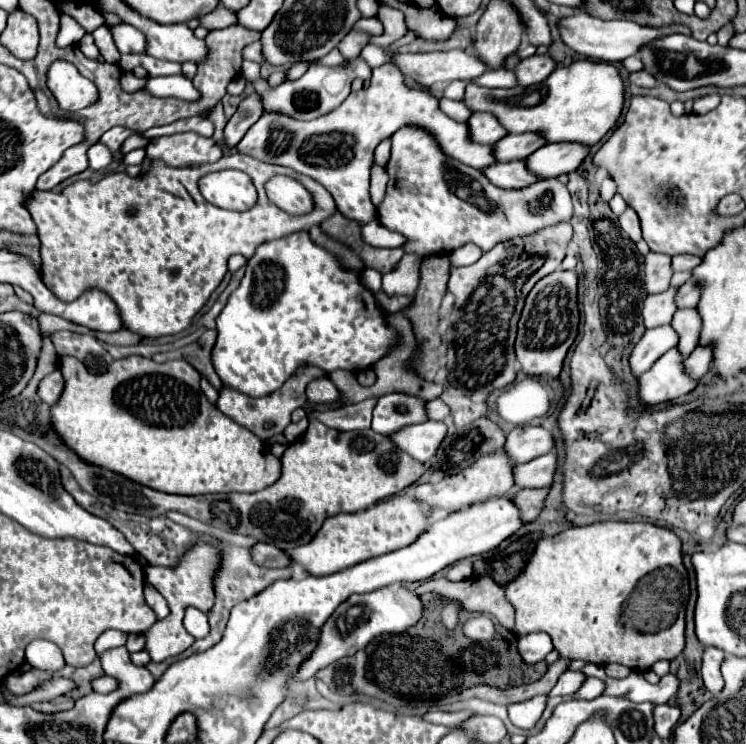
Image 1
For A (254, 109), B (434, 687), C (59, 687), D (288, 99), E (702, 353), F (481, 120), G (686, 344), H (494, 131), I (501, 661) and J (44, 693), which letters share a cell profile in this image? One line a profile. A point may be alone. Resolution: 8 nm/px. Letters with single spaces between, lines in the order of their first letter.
A
B I
C J
D
E
F H
G

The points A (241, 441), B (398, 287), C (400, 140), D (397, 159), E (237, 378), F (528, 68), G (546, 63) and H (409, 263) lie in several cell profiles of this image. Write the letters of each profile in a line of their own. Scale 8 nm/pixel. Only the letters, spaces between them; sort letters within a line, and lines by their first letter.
A
B H
C D
E
F G

